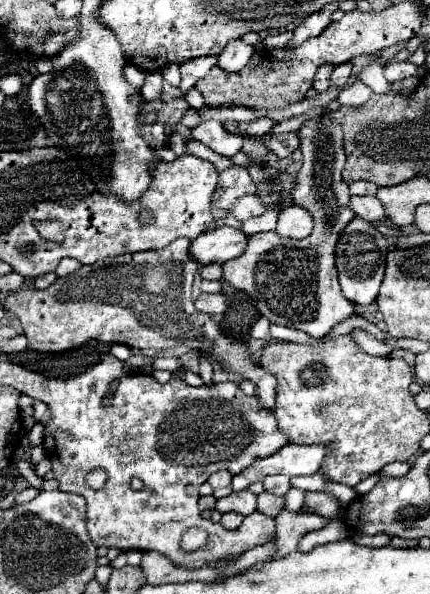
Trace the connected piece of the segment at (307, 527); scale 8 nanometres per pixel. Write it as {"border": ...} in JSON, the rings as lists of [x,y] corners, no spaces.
{"border":[[[287,509],[281,511],[275,519],[277,539],[275,539],[275,553],[271,555],[271,559],[279,559],[293,553],[297,549],[297,541],[301,535],[305,535],[307,531],[319,529],[325,523],[329,523],[329,519],[323,519],[315,513],[301,513],[301,511],[289,513]]]}

